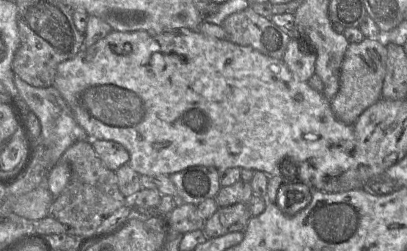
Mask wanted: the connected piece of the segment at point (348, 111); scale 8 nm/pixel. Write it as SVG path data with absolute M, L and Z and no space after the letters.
M365 37L360 43L348 45L341 65L339 91L330 101L335 117L342 123L353 125L368 107L382 98L387 61L386 44L382 39Z

